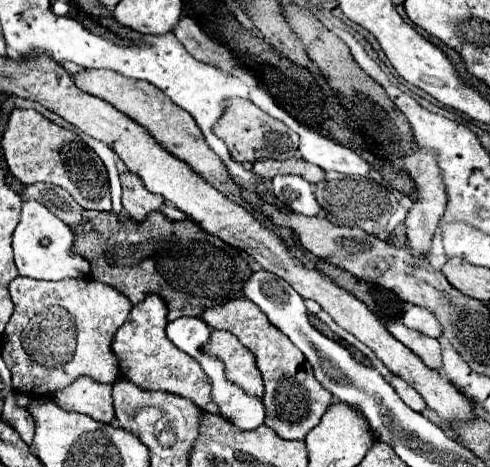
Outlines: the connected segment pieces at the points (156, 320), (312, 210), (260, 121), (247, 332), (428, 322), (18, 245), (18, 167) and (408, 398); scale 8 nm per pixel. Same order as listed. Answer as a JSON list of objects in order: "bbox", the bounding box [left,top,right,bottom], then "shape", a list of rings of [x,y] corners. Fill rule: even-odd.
[{"bbox":[113,293,219,413],"shape":[[[149,293],[141,303],[133,305],[127,323],[123,323],[113,339],[113,351],[121,363],[121,377],[131,379],[141,389],[175,393],[193,401],[207,413],[219,413],[219,407],[211,399],[211,379],[207,379],[201,365],[191,355],[183,353],[167,339],[165,327],[167,305],[159,295]]]},{"bbox":[273,175,323,217],"shape":[[[279,175],[273,181],[273,195],[287,205],[293,213],[301,213],[307,217],[317,217],[323,209],[315,199],[315,187],[307,183],[303,177],[295,175]]]},{"bbox":[213,99,299,163],"shape":[[[231,99],[227,101],[225,115],[219,119],[219,123],[213,127],[215,135],[225,141],[225,145],[231,151],[231,157],[239,163],[243,161],[259,161],[259,159],[291,159],[299,147],[299,135],[293,133],[285,123],[273,119],[265,111],[261,111],[257,105],[245,99]]]},{"bbox":[201,299,333,439],"shape":[[[231,299],[229,303],[207,309],[201,319],[213,329],[233,333],[255,355],[265,385],[265,425],[271,427],[281,439],[305,439],[305,435],[321,421],[323,413],[333,403],[333,395],[313,377],[311,363],[305,355],[249,299]]]},{"bbox":[403,305,441,337],"shape":[[[411,305],[407,307],[407,315],[403,315],[403,323],[415,331],[421,331],[423,335],[429,337],[439,337],[441,335],[441,325],[435,321],[435,315],[425,311],[423,307]]]},{"bbox":[13,199,91,281],"shape":[[[23,199],[21,203],[23,205],[21,205],[19,225],[13,233],[13,251],[15,251],[15,263],[19,269],[19,275],[45,279],[45,281],[61,281],[65,277],[71,277],[71,279],[89,277],[91,265],[87,263],[87,259],[71,251],[75,241],[71,227],[67,227],[59,217],[55,217],[39,201]]]},{"bbox":[1,109,111,211],"shape":[[[15,109],[3,133],[1,147],[9,171],[21,183],[53,183],[69,191],[83,209],[111,211],[107,169],[103,161],[97,157],[97,153],[91,147],[87,147],[81,141],[81,137],[73,131],[51,123],[35,109]],[[73,177],[77,177],[77,181],[73,181]]]},{"bbox":[391,377,427,411],"shape":[[[393,377],[391,379],[391,385],[393,385],[393,389],[399,393],[399,397],[413,409],[413,411],[423,411],[425,407],[427,407],[427,403],[423,401],[423,397],[409,385],[409,383],[405,383],[401,377]]]}]

